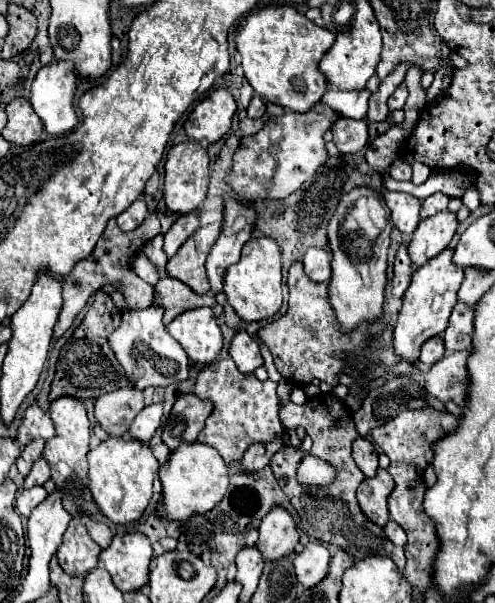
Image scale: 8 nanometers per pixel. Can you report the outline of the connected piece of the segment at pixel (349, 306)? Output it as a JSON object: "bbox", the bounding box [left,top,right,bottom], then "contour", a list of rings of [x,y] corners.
{"bbox":[327,187,393,335],"contour":[[[369,187],[351,189],[347,195],[341,197],[341,203],[337,205],[337,209],[335,209],[335,213],[327,225],[327,239],[329,239],[329,249],[331,249],[331,267],[333,267],[333,275],[331,275],[331,283],[329,283],[329,303],[337,315],[339,331],[343,331],[345,335],[351,333],[361,321],[371,323],[371,321],[383,317],[385,285],[387,285],[387,249],[391,245],[393,223],[387,215],[387,227],[375,239],[371,239],[369,235],[359,235],[359,233],[351,233],[351,231],[343,229],[345,215],[353,207],[355,199],[369,197],[369,195],[383,199],[381,195],[377,195]]]}

